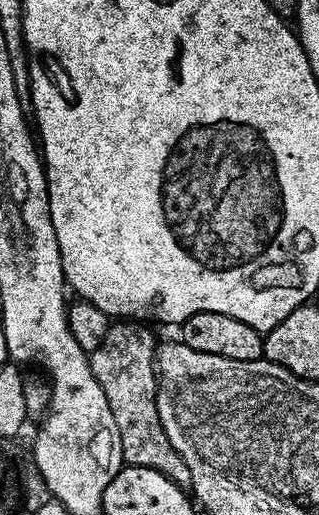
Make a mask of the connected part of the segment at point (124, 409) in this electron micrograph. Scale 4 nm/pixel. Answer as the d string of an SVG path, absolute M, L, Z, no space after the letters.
M134 319L115 320L108 335L104 335L104 343L100 343L100 347L89 354L92 375L96 375L96 383L100 383L108 399L108 407L112 407L112 419L116 419L116 427L120 431L123 462L160 471L172 479L172 483L186 487L190 483L188 463L184 463L176 447L172 447L156 407L156 340L142 325L145 324Z

